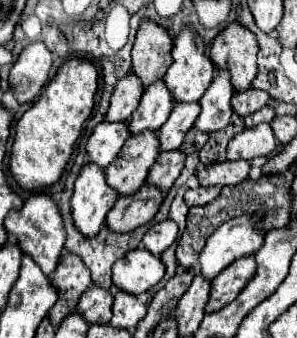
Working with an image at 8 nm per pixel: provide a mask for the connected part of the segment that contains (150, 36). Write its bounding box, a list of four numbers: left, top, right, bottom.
[132,19,174,87]

